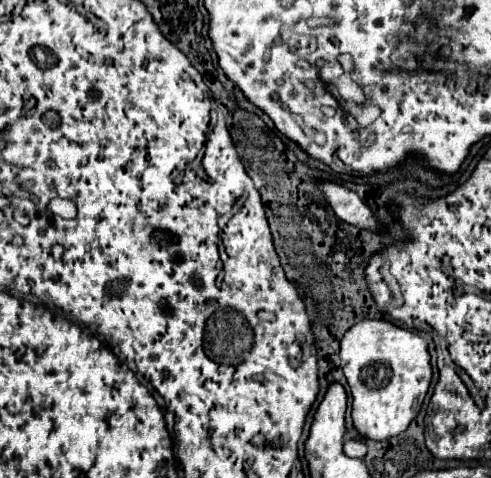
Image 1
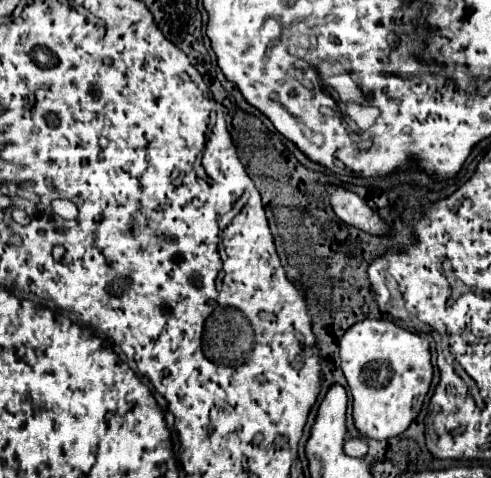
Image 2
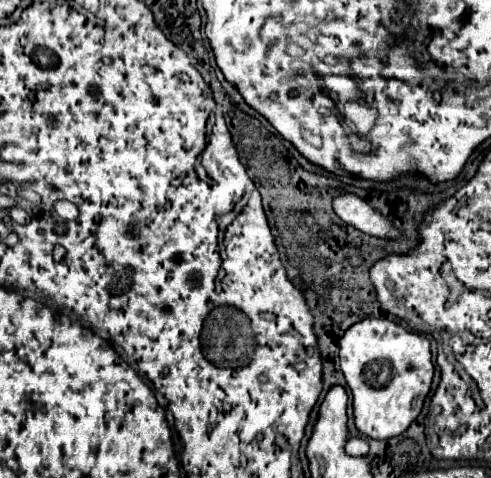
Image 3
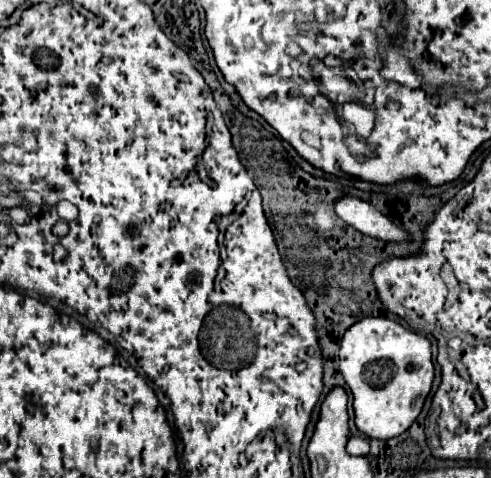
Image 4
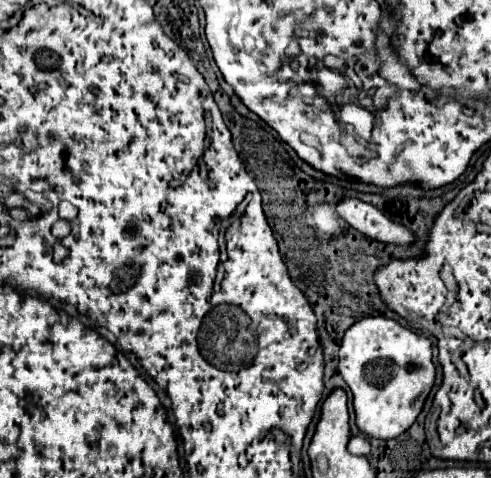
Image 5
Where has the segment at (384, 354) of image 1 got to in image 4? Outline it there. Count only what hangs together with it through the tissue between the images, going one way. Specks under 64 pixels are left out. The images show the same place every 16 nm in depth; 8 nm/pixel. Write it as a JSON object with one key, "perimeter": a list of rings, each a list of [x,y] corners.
{"perimeter":[[[384,316],[364,318],[348,328],[340,340],[340,372],[354,396],[358,430],[378,440],[400,436],[416,420],[432,388],[430,340]]]}

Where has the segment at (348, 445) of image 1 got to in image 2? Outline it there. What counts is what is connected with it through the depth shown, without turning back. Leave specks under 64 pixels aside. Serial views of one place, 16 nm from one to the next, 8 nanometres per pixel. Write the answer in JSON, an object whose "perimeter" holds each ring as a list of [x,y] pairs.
{"perimeter":[[[352,438],[352,440],[348,440],[344,444],[344,452],[348,456],[354,456],[354,458],[364,458],[366,452],[368,452],[368,446],[366,446],[366,442],[362,438]]]}

